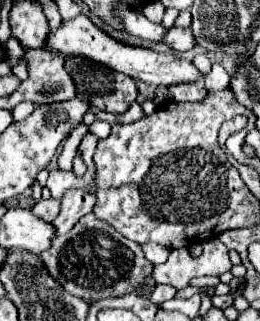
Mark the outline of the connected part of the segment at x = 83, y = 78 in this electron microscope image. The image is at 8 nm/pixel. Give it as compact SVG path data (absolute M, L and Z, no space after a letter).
M66 58L80 100L114 114L122 114L138 96L136 82L86 58Z

